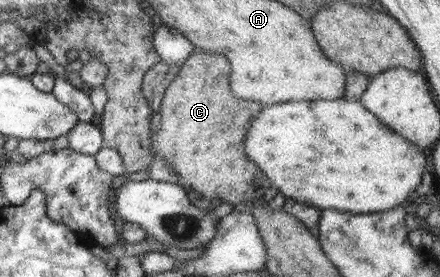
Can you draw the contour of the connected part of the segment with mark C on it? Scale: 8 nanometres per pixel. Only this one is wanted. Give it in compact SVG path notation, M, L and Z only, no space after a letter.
M194 50L194 53L180 66L178 74L170 83L163 96L160 108L160 124L156 132L152 133L152 154L159 155L176 173L176 183L186 189L194 199L196 196L212 200L215 203L248 203L253 199L260 199L271 187L269 178L247 156L245 156L244 139L247 125L253 117L263 109L263 105L255 101L237 99L229 89L229 61L215 53Z

